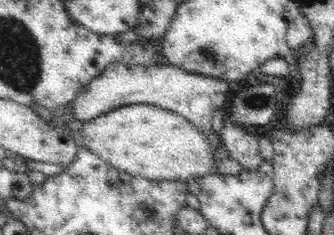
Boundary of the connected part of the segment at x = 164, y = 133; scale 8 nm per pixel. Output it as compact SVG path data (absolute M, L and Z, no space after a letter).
M134 104L123 105L106 113L101 113L93 120L88 120L82 127L73 132L74 142L78 149L86 148L88 152L107 161L116 170L124 171L133 176L144 177L149 180L174 181L184 180L188 183L194 178L215 174L213 152L216 151L206 140L206 136L185 117L157 105Z

